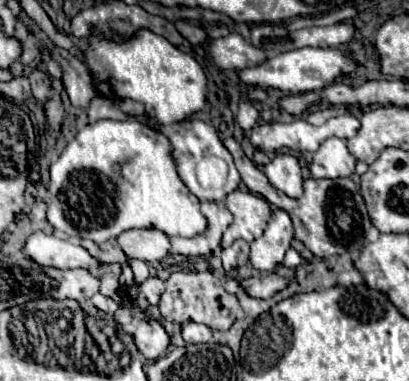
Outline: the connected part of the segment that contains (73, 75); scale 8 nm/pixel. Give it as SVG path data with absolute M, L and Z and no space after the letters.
M53 47L51 55L53 59L59 61L63 69L63 85L71 99L71 105L79 109L87 109L91 99L97 97L97 91L85 63L81 59L75 59L71 53L67 53L61 47Z

